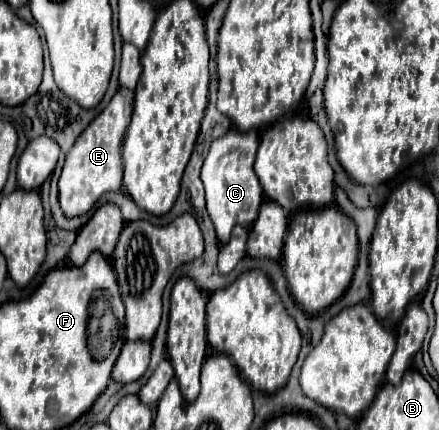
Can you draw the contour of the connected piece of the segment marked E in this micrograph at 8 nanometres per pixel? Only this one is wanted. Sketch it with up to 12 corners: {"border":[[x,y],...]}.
{"border":[[118,88],[66,156],[68,218],[122,186],[134,92]]}

